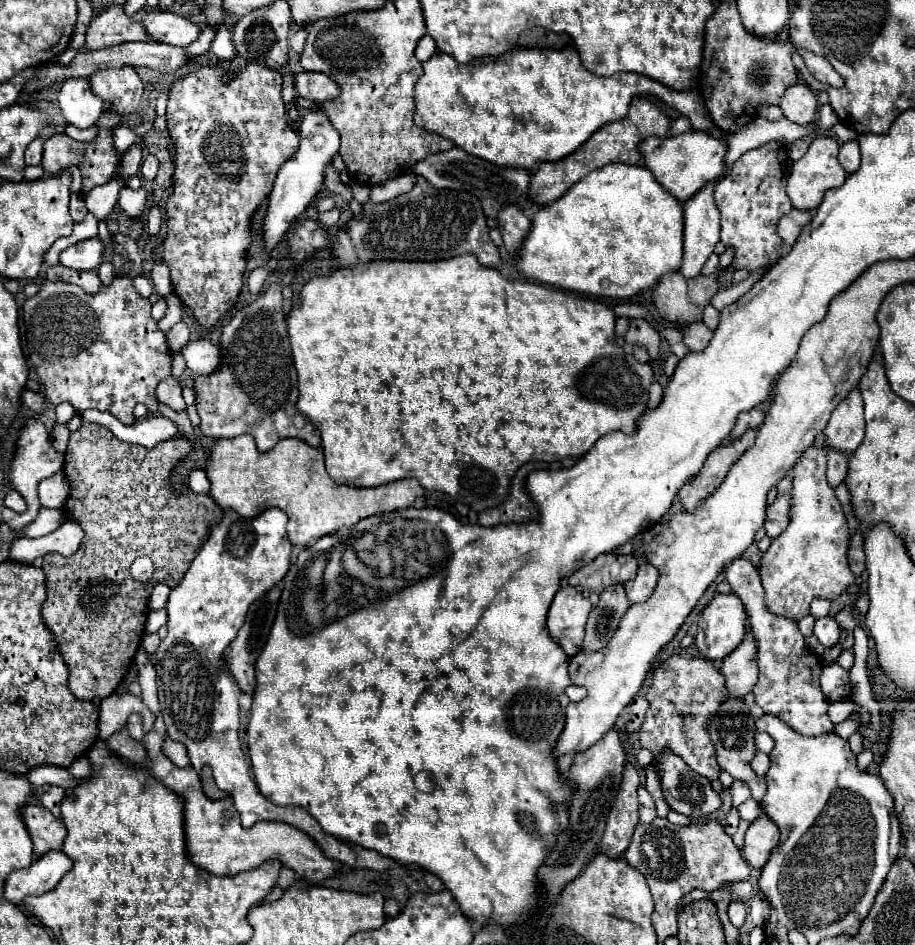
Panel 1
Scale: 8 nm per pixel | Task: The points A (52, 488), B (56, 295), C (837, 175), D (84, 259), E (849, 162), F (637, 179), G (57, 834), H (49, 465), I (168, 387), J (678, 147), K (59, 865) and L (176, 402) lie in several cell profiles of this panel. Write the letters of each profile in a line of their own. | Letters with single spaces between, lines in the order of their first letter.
A
B
C
D
E
F
G
H
I L
J
K

